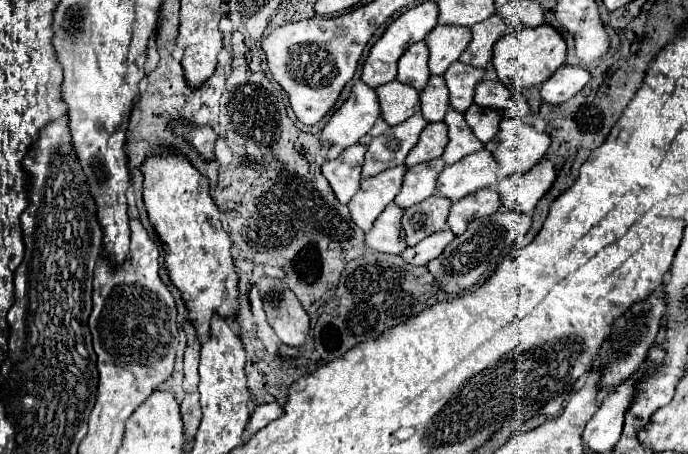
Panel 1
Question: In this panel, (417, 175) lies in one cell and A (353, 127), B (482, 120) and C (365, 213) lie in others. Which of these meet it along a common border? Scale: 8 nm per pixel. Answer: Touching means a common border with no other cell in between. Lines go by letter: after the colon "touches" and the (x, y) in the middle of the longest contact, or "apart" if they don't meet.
A: apart
B: apart
C: touches (401, 186)

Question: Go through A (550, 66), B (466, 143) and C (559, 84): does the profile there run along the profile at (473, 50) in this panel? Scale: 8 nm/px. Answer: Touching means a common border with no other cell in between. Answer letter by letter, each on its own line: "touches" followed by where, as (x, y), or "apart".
A: touches (500, 39)
B: apart
C: apart

